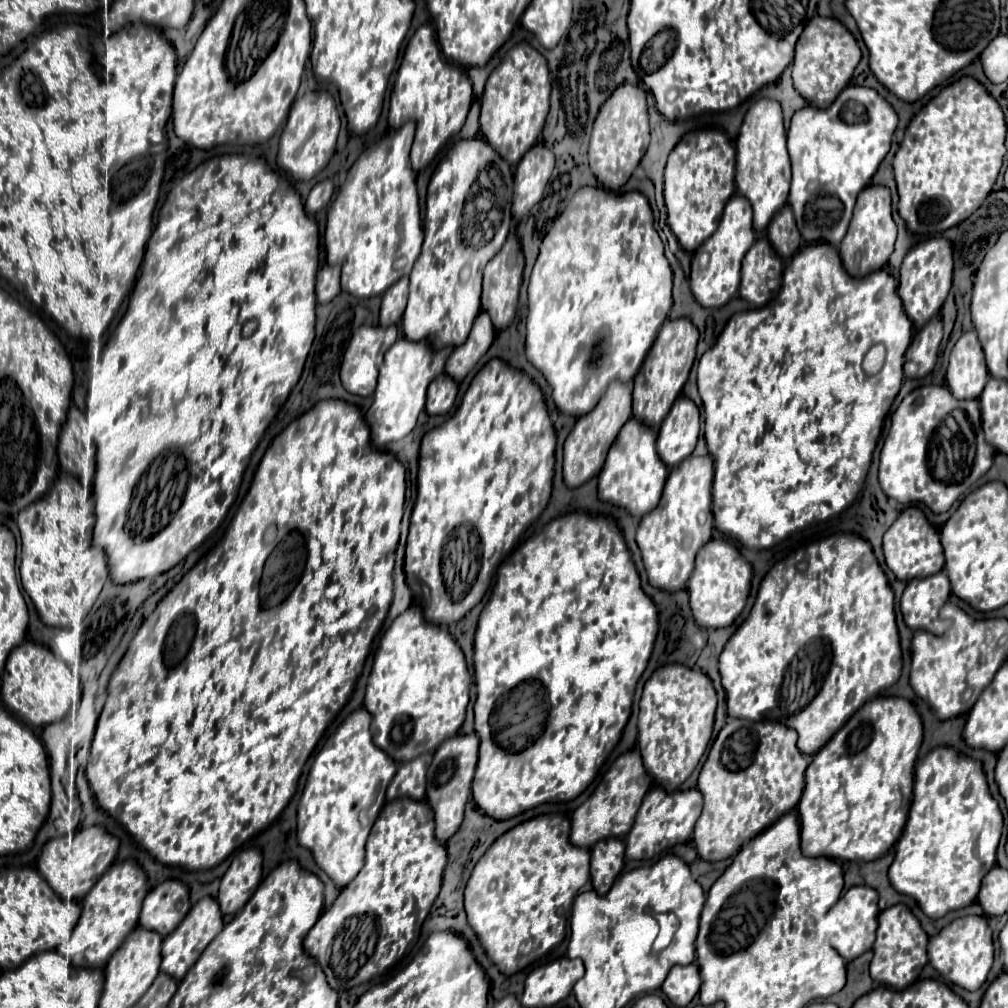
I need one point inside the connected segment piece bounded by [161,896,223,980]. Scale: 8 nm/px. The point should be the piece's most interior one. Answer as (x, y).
(180, 950)

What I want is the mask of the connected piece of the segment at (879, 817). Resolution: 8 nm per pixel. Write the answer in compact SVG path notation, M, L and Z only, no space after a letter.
M879 696L859 708L847 724L813 756L805 774L805 790L799 800L801 848L805 856L871 862L889 852L899 840L913 796L913 770L923 740L923 724L907 698Z

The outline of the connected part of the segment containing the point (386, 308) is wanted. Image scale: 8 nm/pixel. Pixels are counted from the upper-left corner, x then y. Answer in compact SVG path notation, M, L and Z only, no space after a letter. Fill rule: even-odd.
M403 276L399 282L395 282L385 294L381 302L381 326L387 328L391 324L397 324L405 312L407 306L407 294L409 294L409 278Z

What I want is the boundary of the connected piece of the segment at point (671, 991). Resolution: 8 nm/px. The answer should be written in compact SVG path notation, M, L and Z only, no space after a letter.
M697 964L673 966L667 974L667 980L661 986L661 990L675 1006L687 1006L699 992L699 988L701 988L701 976Z

